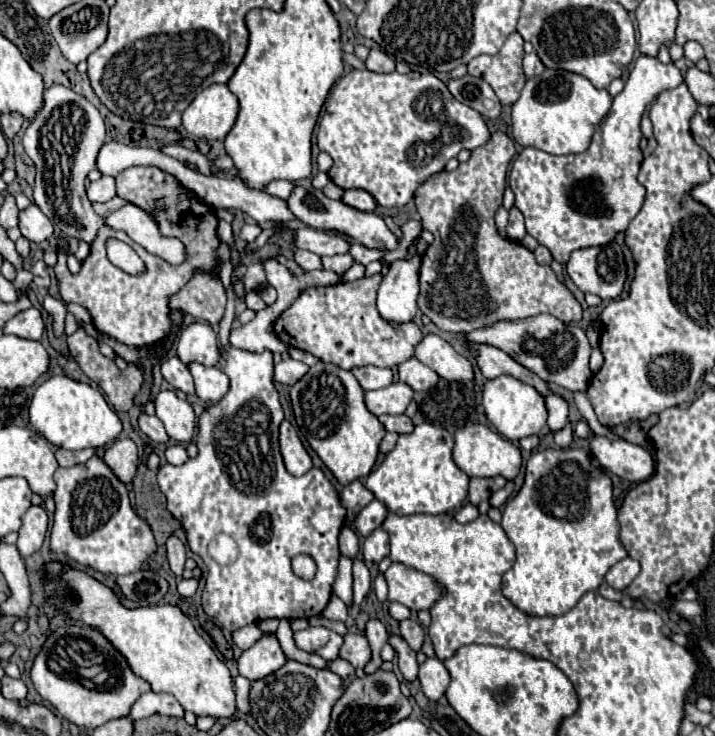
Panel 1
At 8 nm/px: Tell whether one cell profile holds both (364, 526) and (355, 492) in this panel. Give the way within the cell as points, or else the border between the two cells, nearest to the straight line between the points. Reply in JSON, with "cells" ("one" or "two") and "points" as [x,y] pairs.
{"cells":"two","points":[[353,517],[356,516],[363,508],[365,508],[365,506],[368,506],[374,499]]}

